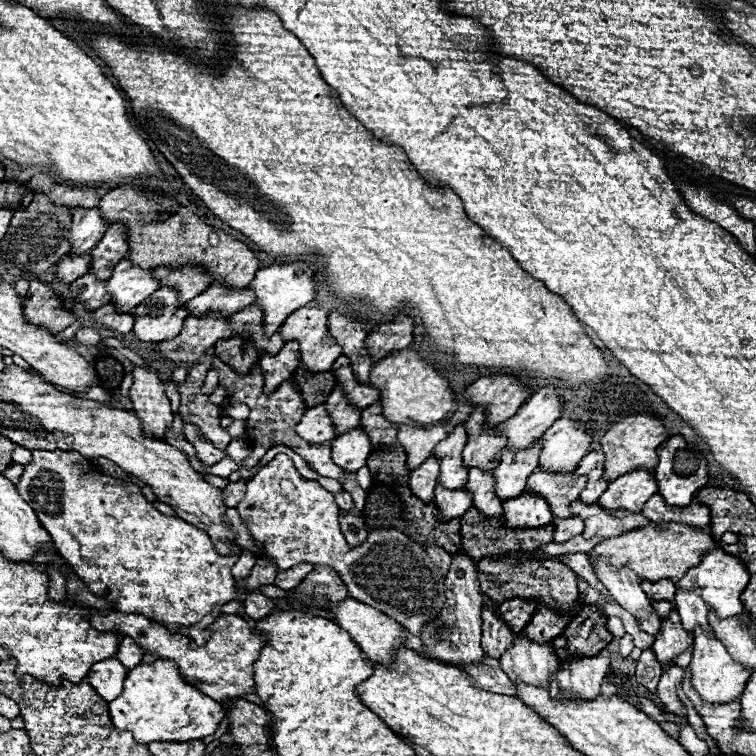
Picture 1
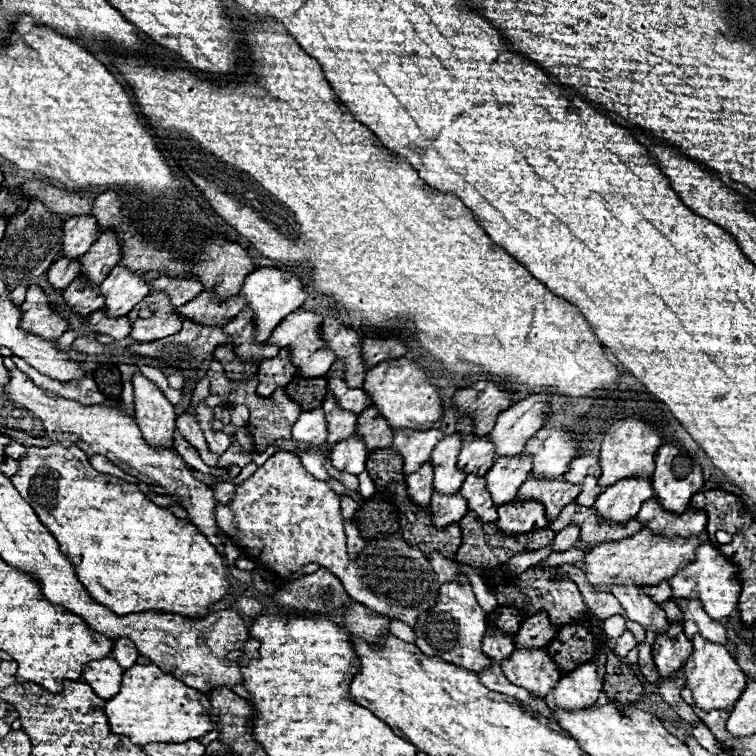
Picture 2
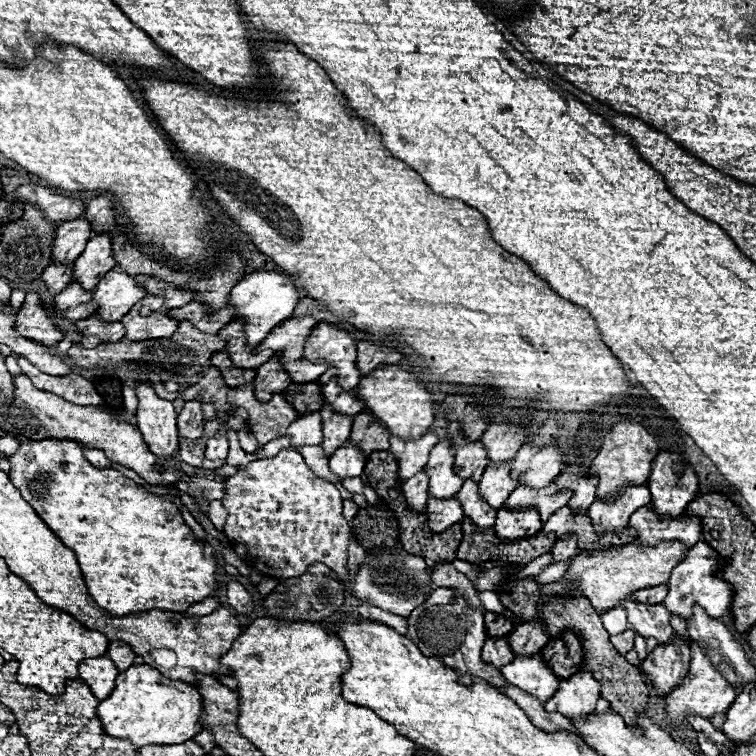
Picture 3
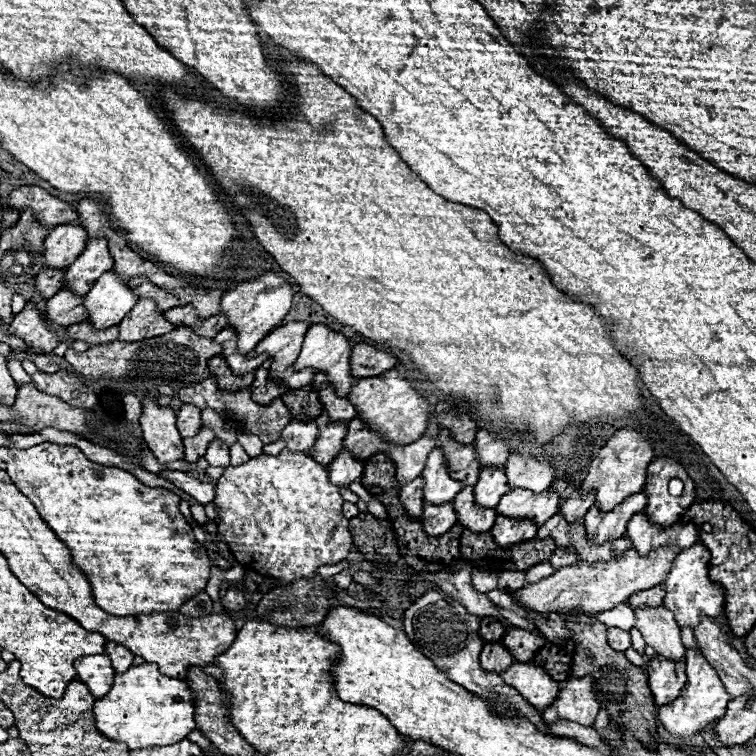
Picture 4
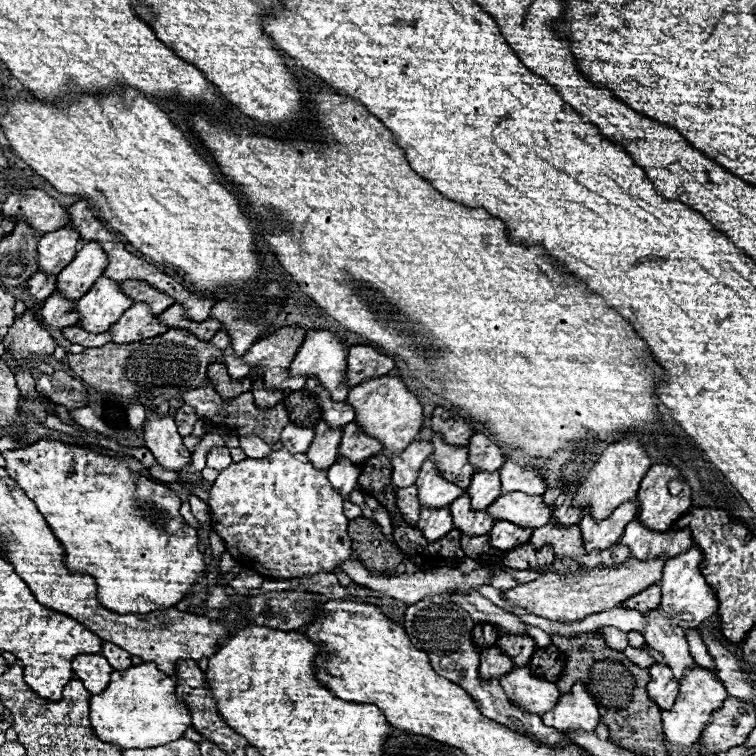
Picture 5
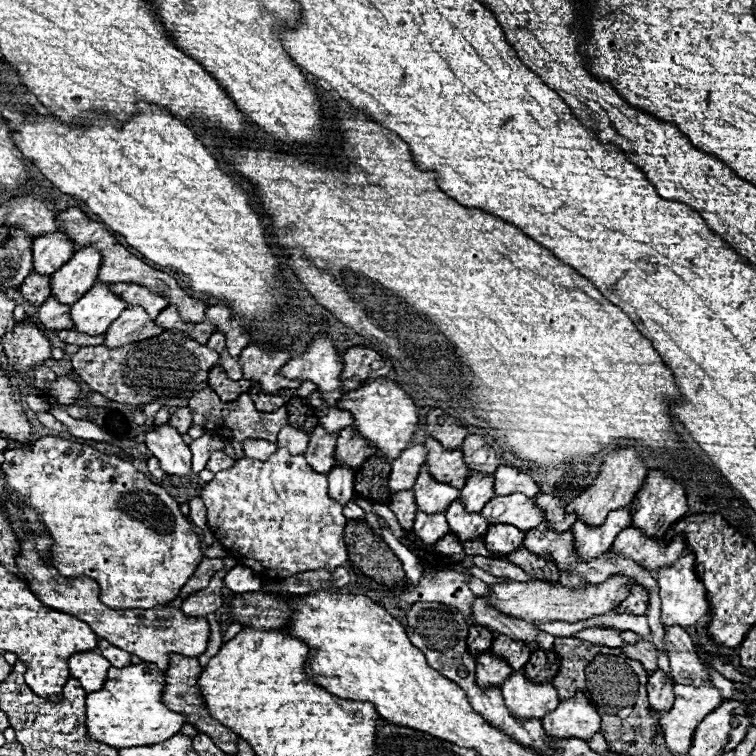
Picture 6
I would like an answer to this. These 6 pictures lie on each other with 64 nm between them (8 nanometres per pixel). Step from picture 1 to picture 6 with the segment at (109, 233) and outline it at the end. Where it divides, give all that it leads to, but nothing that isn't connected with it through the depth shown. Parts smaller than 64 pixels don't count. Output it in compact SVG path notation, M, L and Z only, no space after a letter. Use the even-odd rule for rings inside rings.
M84 246L52 276L52 294L62 304L74 304L96 282L100 264L102 254L92 246Z

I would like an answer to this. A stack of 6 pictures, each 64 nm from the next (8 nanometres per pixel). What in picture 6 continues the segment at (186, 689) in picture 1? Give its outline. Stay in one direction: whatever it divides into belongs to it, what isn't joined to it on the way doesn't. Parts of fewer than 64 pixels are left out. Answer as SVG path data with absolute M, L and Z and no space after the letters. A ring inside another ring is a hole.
M142 662L138 666L126 668L110 668L104 688L86 696L86 726L92 740L120 750L158 744L160 740L176 736L186 724L186 716L164 706L162 688L164 674L152 662Z

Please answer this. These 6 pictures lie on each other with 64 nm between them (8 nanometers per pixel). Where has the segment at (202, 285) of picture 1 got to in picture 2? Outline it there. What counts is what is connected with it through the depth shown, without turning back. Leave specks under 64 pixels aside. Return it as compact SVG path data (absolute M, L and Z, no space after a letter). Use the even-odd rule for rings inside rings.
M158 276L154 280L150 280L152 290L160 290L160 292L168 292L172 306L184 306L186 302L190 302L194 296L198 296L202 292L202 284L196 278L184 276L180 280L170 278L170 276Z

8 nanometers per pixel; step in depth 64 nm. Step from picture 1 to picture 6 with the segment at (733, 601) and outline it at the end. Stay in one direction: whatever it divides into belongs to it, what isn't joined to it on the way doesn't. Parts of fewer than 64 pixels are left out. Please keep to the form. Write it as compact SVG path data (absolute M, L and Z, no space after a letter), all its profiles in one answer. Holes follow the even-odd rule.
M688 552L680 560L676 560L676 564L670 564L658 570L658 588L662 598L662 624L668 624L668 626L680 624L682 628L688 628L688 626L694 626L702 616L710 614L708 592L702 580L696 576L694 562L696 562L694 552Z

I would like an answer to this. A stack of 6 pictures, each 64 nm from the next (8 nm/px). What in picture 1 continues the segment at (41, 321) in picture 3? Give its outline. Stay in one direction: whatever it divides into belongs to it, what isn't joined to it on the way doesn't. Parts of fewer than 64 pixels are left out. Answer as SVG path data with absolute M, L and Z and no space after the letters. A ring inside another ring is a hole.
M30 280L30 290L24 296L24 316L30 324L42 326L50 332L62 332L76 320L76 316L60 302L62 300L48 284Z

